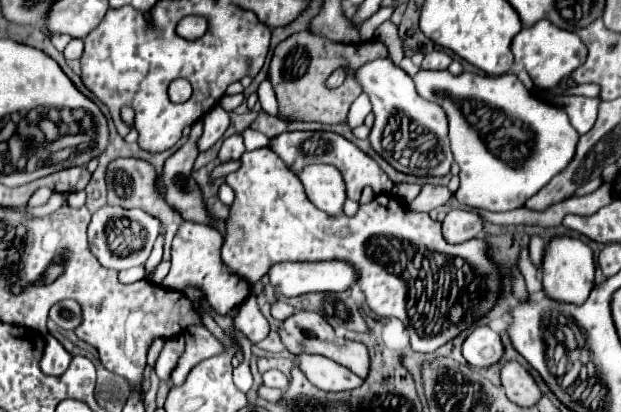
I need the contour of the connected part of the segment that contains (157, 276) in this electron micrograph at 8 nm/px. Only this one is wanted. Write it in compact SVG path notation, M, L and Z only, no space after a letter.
M162 260L156 268L154 268L154 272L148 276L148 280L152 282L152 284L156 284L156 286L160 286L162 284L162 280L166 278L166 274L168 274L168 270L170 270L170 262L166 262L166 260Z

